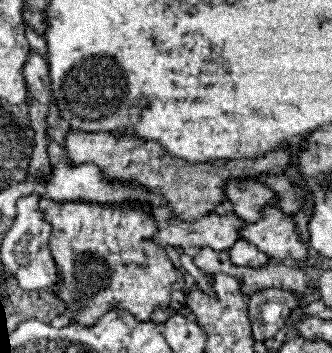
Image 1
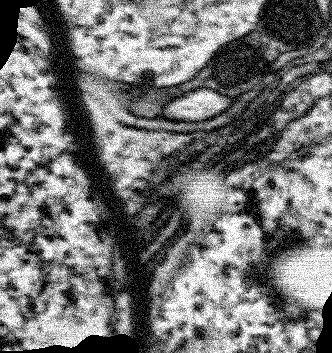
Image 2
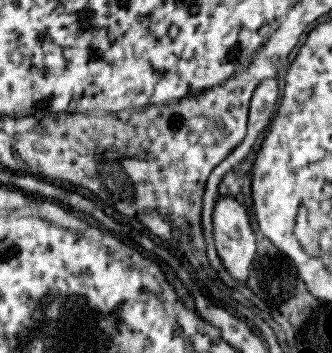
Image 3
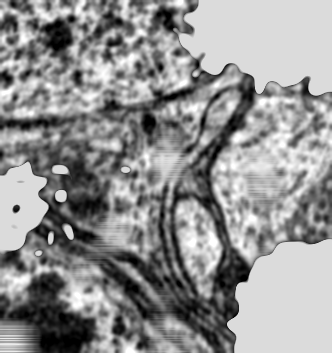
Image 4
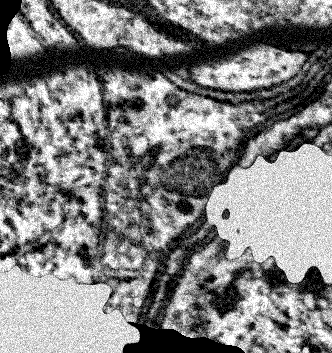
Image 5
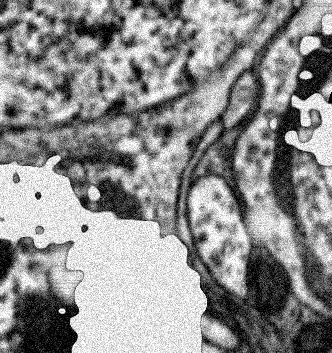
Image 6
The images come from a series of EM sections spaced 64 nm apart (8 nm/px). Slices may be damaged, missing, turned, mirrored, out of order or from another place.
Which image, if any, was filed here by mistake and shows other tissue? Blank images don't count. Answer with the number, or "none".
1

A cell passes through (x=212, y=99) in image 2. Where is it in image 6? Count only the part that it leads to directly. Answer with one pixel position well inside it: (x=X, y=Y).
(x=220, y=237)

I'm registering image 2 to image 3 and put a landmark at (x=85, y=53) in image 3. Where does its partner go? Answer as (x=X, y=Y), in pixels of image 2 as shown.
(x=52, y=243)

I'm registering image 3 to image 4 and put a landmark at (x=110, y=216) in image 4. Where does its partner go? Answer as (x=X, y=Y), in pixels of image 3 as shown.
(x=144, y=206)

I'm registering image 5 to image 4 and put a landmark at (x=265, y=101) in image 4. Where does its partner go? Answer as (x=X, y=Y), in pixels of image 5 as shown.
(x=123, y=30)

